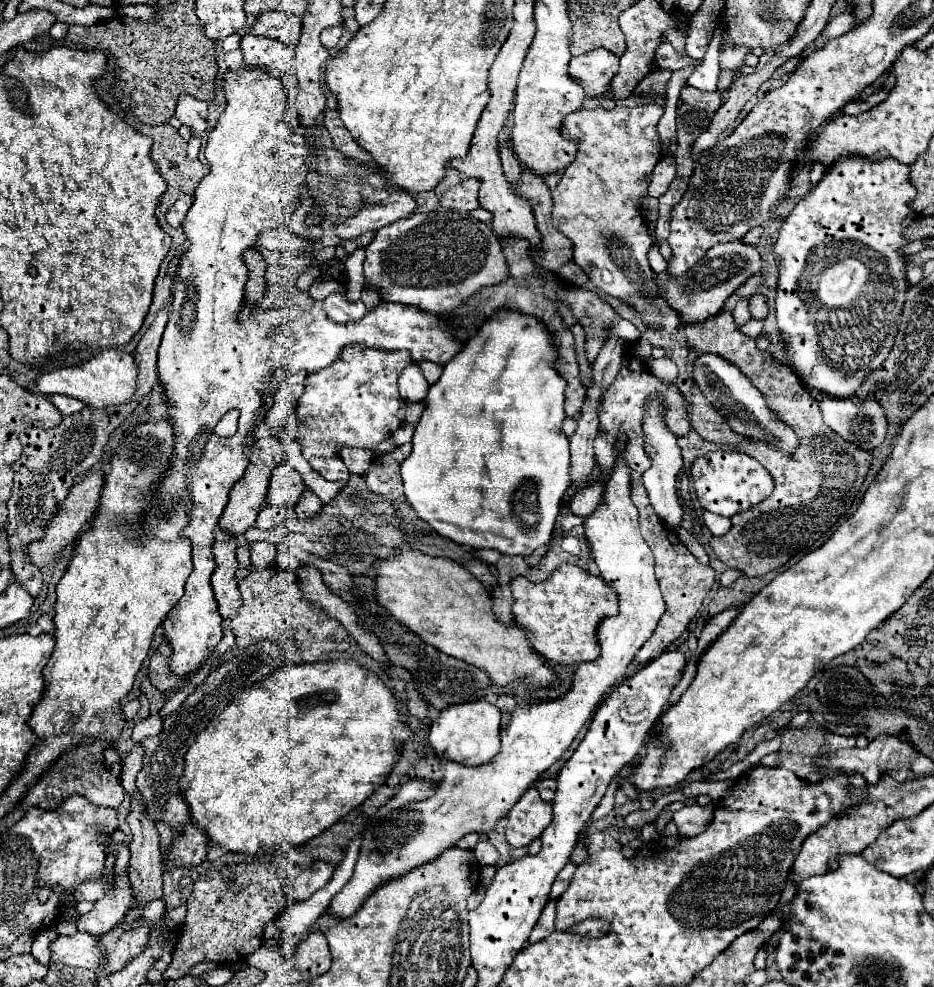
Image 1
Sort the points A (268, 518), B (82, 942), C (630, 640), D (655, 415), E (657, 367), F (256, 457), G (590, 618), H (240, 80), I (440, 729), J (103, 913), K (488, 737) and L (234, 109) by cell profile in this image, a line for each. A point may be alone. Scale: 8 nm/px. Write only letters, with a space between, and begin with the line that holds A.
A
B
C
D
E
F
G
H L
I K
J

